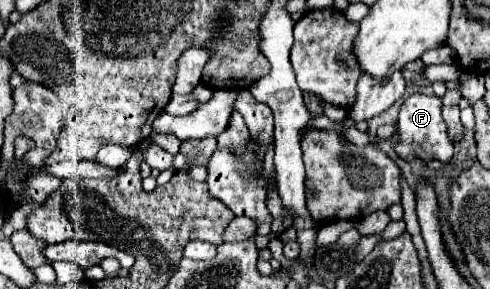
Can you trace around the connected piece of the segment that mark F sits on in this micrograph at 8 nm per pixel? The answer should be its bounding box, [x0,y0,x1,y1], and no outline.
[396,93,452,163]

